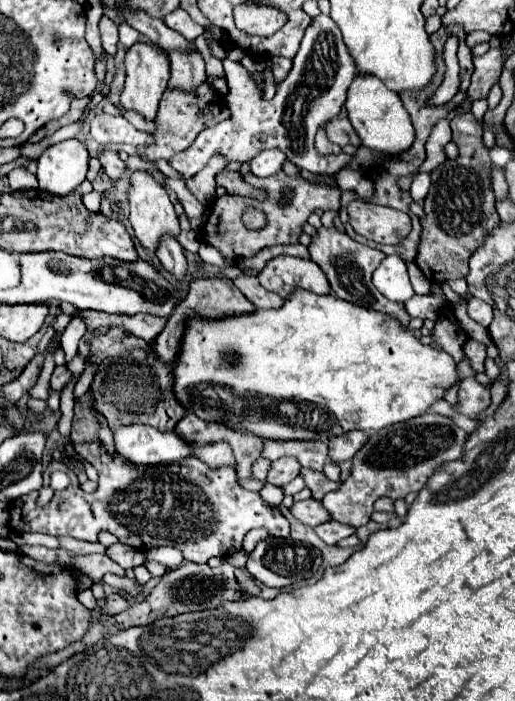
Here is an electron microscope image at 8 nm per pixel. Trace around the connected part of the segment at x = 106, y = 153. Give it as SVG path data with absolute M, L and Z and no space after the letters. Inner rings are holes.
M101 149L101 151L97 153L97 159L99 159L103 171L105 171L111 179L117 179L117 177L121 177L121 175L125 173L125 163L119 159L119 155L117 155L115 149Z

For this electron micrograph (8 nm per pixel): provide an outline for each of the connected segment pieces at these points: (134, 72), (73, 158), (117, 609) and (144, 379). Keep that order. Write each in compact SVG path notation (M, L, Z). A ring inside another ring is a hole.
M137 41L133 47L129 47L127 55L125 55L127 79L125 79L125 87L123 87L119 103L125 109L133 109L133 111L141 113L147 121L153 121L157 107L159 107L159 101L161 101L161 95L163 95L167 81L169 81L169 65L171 65L169 53L155 43Z
M67 139L47 147L37 159L39 189L53 195L75 191L89 169L89 153L77 139Z
M111 593L107 599L105 599L105 603L101 605L101 613L103 615L117 615L117 613L121 613L123 609L129 609L129 603L127 603L127 599L125 599L125 595L121 595L121 593Z
M111 327L107 333L93 337L87 363L95 367L95 377L87 391L91 407L107 419L111 431L131 423L147 423L159 431L173 431L185 415L185 407L173 393L173 365L155 359L151 345L123 327Z

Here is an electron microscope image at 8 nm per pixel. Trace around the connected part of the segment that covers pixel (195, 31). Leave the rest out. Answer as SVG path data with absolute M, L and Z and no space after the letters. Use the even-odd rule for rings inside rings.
M175 9L173 13L165 15L163 21L165 21L167 27L175 29L177 33L181 33L181 35L183 35L185 39L189 39L189 41L195 41L195 39L203 33L203 27L197 25L197 23L189 17L189 13L183 11L183 9Z

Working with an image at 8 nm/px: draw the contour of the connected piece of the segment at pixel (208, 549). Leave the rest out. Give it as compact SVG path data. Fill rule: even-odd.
M101 441L91 443L91 465L99 473L99 487L95 493L87 495L79 489L75 473L61 461L51 459L49 467L43 471L43 485L49 485L49 477L53 471L65 471L71 477L71 483L63 491L55 491L51 503L47 507L37 507L37 491L29 493L27 497L21 497L19 503L11 505L11 519L9 529L21 533L21 531L35 531L35 533L47 533L53 537L69 535L81 541L97 541L99 531L113 533L121 543L131 545L139 551L147 551L153 547L169 545L183 551L187 561L193 563L207 563L211 557L229 557L231 553L241 551L243 537L247 531L255 527L265 527L273 537L287 537L289 535L289 523L281 515L277 507L267 505L259 493L247 491L237 483L233 469L207 469L203 463L191 459L183 459L177 463L155 463L137 467L127 457L119 453L109 453Z

